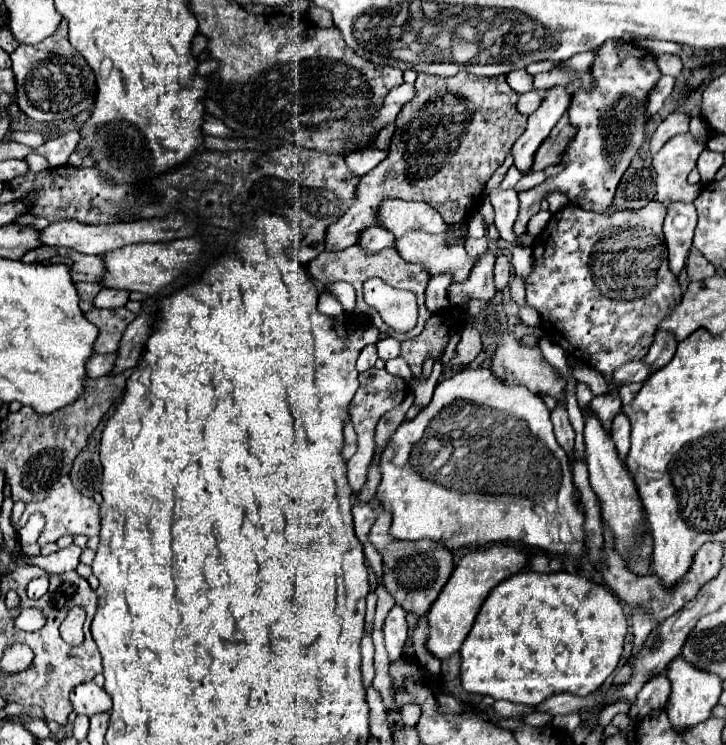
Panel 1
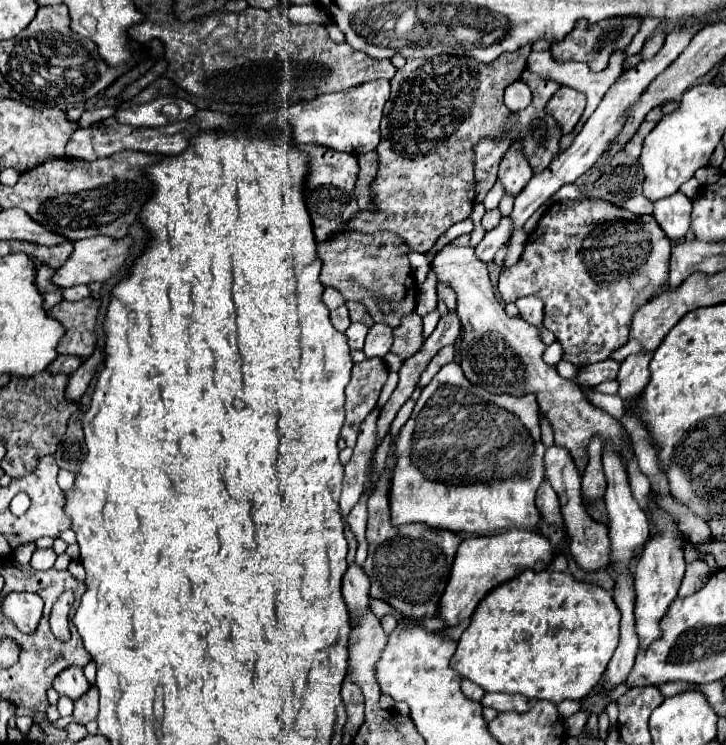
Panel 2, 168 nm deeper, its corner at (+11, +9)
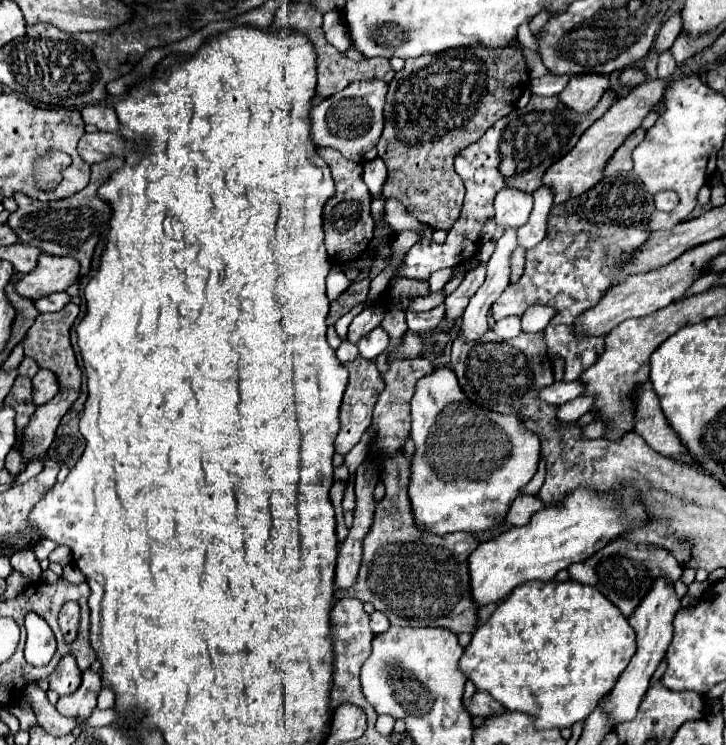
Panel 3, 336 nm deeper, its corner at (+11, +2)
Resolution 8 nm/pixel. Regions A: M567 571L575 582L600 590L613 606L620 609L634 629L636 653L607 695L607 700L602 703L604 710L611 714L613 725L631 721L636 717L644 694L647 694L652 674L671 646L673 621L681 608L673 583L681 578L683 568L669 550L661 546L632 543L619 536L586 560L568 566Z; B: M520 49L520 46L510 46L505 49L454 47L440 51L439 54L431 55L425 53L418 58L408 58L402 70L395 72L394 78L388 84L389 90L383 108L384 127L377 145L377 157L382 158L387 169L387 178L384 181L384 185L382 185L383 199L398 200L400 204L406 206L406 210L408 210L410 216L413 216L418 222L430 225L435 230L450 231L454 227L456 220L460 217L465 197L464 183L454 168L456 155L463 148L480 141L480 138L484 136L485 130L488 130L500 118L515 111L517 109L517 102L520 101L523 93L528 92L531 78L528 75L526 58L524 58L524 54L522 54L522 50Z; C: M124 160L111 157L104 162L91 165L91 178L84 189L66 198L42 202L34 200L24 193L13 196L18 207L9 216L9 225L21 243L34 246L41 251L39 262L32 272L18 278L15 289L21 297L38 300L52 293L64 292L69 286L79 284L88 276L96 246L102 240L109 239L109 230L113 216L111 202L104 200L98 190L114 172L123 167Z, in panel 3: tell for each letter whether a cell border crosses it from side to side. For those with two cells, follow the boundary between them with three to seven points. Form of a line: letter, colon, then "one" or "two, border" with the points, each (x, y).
A: two, border (672, 583), (666, 576), (660, 575), (649, 586), (627, 619)
B: one
C: two, border (41, 253), (74, 257), (79, 262), (80, 274), (83, 277)

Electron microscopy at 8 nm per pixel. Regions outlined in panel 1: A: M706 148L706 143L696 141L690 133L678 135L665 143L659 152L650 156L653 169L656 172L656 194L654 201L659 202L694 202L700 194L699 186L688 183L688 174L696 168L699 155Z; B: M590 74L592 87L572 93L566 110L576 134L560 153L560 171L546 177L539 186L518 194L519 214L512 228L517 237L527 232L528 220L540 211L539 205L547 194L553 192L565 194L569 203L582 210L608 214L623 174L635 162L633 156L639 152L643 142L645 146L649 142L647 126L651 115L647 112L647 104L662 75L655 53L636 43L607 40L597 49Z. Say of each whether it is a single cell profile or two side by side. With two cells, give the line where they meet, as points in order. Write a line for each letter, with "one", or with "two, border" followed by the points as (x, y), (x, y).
A: one
B: one

